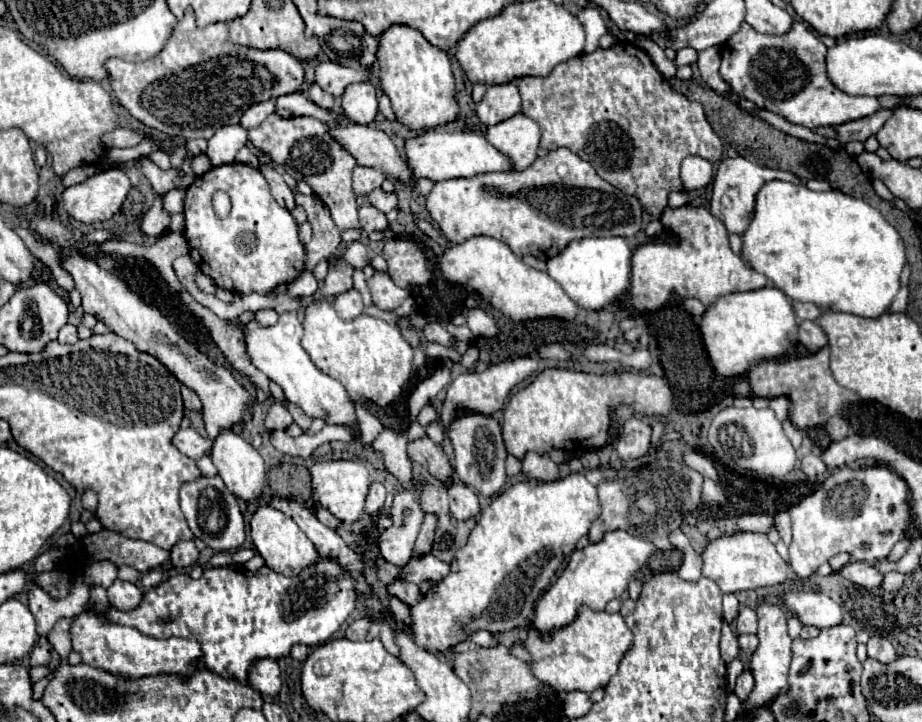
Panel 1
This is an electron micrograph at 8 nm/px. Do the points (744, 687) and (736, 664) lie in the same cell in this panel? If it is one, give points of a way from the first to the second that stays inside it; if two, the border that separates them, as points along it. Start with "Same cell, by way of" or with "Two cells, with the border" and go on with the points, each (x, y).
Two cells, with the border (733, 693), (733, 689), (735, 688), (735, 681), (738, 679), (738, 676), (740, 676), (740, 674), (742, 674), (742, 672), (745, 670)

